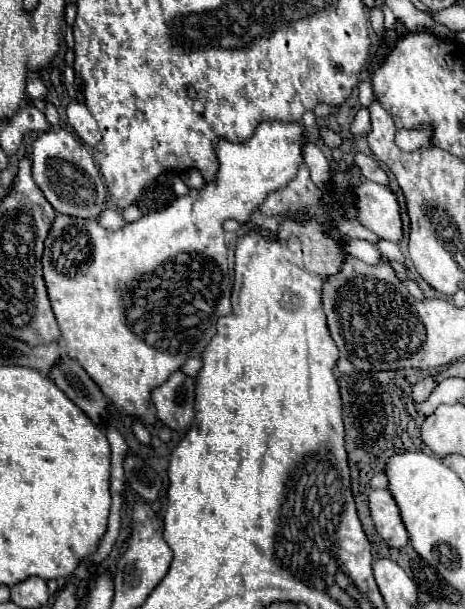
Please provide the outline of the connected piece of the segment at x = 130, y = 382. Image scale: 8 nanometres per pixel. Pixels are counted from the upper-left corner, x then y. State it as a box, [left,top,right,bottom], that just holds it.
[43,121,307,423]

